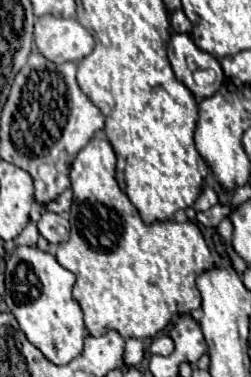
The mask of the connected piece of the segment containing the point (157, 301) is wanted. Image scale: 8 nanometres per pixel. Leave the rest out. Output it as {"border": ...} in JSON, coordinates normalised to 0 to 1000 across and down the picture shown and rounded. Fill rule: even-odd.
{"border":[[[375,361],[343,393],[311,403],[279,446],[295,536],[279,557],[279,637],[231,653],[223,690],[303,727],[287,764],[295,796],[335,828],[343,870],[367,891],[406,891],[430,875],[470,875],[494,897],[614,897],[701,838],[757,833],[797,817],[797,775],[781,737],[861,706],[861,674],[813,642],[797,605],[773,589],[629,589],[574,594],[542,546],[518,541],[494,509],[478,509],[462,472],[462,414],[422,366]]]}

